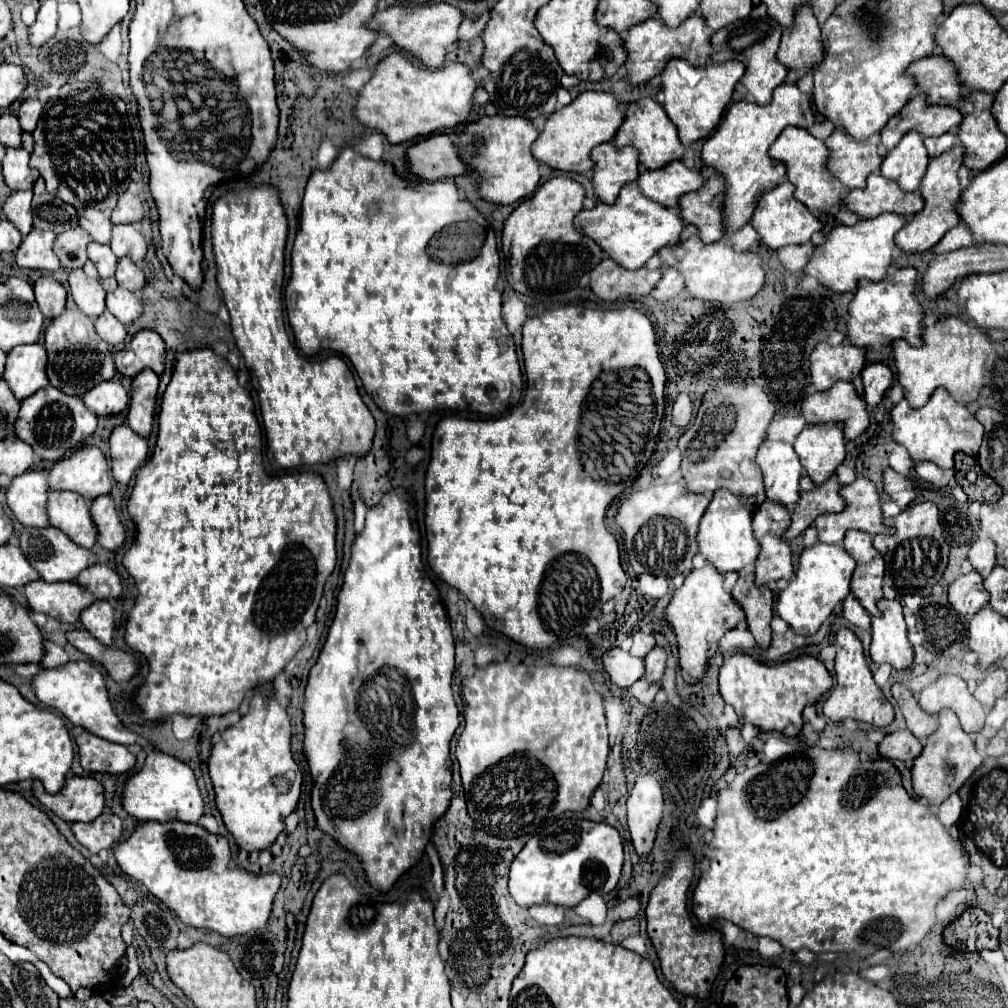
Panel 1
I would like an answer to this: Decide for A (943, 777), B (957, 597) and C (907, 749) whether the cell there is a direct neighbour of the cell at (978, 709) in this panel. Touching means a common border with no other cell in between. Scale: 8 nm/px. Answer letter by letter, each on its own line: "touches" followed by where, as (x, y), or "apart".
A: touches (957, 718)
B: apart
C: apart

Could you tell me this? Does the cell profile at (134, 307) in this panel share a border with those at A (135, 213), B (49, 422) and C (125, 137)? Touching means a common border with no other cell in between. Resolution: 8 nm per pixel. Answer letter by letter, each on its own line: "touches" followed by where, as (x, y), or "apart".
A: apart
B: apart
C: apart

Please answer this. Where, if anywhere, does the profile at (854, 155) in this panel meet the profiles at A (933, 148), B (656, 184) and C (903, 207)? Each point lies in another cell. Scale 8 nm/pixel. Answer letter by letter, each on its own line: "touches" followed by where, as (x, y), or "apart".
A: apart
B: apart
C: touches (864, 184)

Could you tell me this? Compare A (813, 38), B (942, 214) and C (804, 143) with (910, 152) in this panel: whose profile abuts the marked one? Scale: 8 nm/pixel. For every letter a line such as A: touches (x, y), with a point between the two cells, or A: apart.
A: apart
B: touches (924, 174)
C: apart

